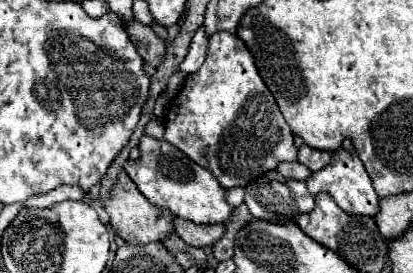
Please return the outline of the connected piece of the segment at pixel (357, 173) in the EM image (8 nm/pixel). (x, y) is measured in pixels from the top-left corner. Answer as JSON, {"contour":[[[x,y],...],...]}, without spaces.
{"contour":[[[344,140],[342,146],[332,154],[330,164],[318,172],[314,172],[310,176],[310,180],[306,180],[308,190],[312,196],[326,192],[334,198],[334,202],[348,214],[356,214],[356,216],[376,216],[378,214],[378,194],[372,188],[372,180],[364,170],[364,164],[360,162],[358,154],[354,152],[354,146],[350,140]]]}

